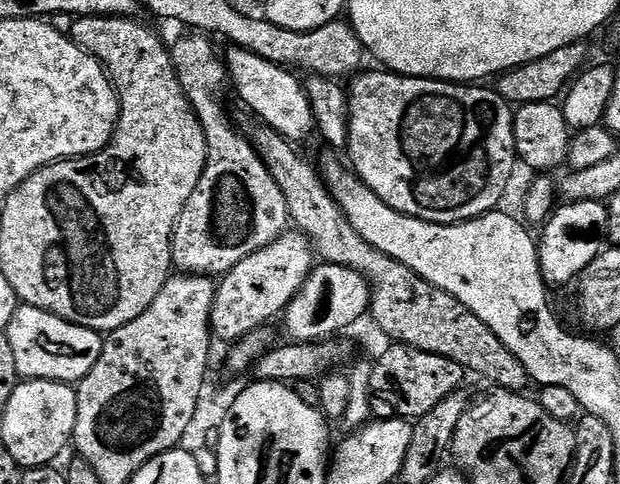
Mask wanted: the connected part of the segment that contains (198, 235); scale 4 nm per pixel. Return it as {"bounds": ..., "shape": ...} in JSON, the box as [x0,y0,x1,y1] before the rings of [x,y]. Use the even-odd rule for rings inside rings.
{"bounds":[170,34,289,276],"shape":[[[201,34],[188,35],[170,47],[171,63],[174,64],[182,90],[186,94],[195,115],[205,132],[207,144],[206,168],[203,179],[197,184],[193,196],[185,204],[181,216],[175,225],[175,237],[171,239],[171,261],[176,271],[185,274],[201,274],[204,276],[224,276],[235,265],[239,264],[251,253],[273,244],[282,236],[289,226],[289,215],[285,196],[281,188],[277,188],[277,180],[265,168],[249,138],[237,132],[221,104],[221,90],[226,85],[226,63],[211,46],[208,37]]]}

